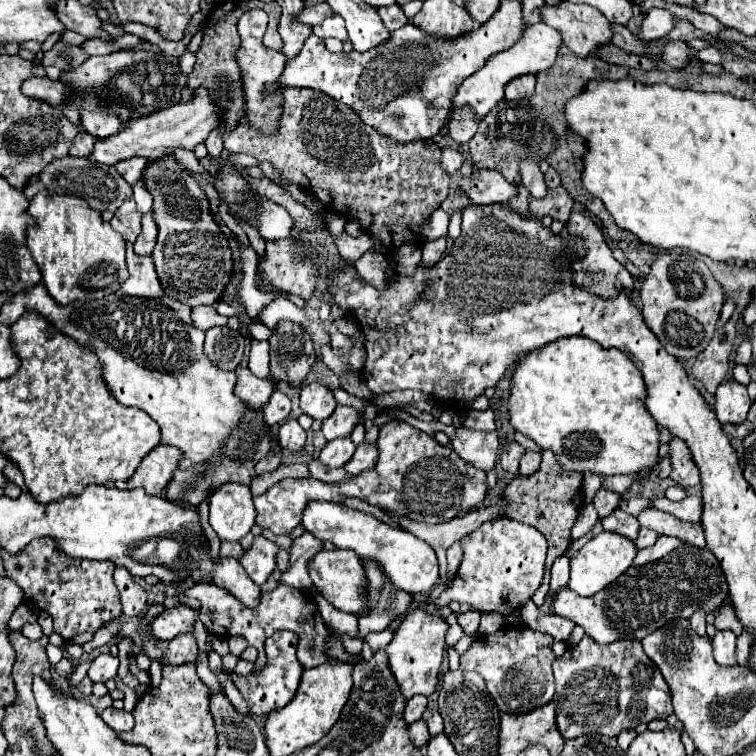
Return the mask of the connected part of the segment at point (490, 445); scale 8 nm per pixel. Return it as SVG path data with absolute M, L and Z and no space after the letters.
M459 425L455 427L455 435L451 437L451 447L461 459L465 459L465 463L487 473L495 465L499 441L495 431L485 433L485 431L473 431L467 429L465 425Z

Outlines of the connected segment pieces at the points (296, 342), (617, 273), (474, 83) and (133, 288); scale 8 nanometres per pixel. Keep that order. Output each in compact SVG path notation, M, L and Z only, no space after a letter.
M279 321L269 337L269 353L271 353L271 375L277 381L287 381L297 387L317 355L313 349L311 337L299 323Z
M573 209L571 217L569 217L569 223L567 223L567 229L569 229L569 233L581 235L583 243L589 245L589 247L587 247L587 253L573 263L573 275L575 275L577 285L583 287L583 289L587 289L587 291L591 291L591 293L597 293L597 295L601 295L601 297L613 297L613 295L617 295L615 283L621 283L621 285L625 287L625 291L631 293L633 279L631 279L629 271L627 271L619 261L613 259L611 249L609 249L607 243L605 243L605 237L603 237L601 231L591 223L591 219L585 217L579 209Z
M535 23L535 25L529 25L525 29L525 33L521 35L521 39L511 45L509 49L493 55L483 69L479 69L477 73L473 73L471 77L467 77L463 81L463 85L459 87L455 99L453 99L453 107L461 107L461 105L471 105L475 109L475 113L479 117L485 117L499 101L503 101L503 89L505 85L515 79L515 77L521 77L521 75L527 75L527 73L541 73L545 69L549 69L557 57L557 49L561 45L561 35L559 31L555 31L553 27L545 25L545 23Z
M127 245L127 271L129 279L123 283L123 293L143 299L161 299L163 287L157 281L153 259L149 255L137 255L133 245Z

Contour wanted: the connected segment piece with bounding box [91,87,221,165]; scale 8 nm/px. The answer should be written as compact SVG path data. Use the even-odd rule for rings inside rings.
M197 87L197 91L193 91L193 97L187 103L179 103L169 109L155 111L151 115L129 121L125 129L121 129L119 133L109 135L105 139L97 139L91 159L97 163L115 165L117 161L131 159L137 155L145 159L157 159L161 155L171 153L173 147L179 147L179 145L183 149L193 149L195 145L207 139L207 135L217 127L217 123L221 123L221 119L217 119L217 107L209 103L209 93L205 91L205 87Z

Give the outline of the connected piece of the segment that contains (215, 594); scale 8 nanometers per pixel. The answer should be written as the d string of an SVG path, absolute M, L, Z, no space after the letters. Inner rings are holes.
M195 583L191 589L185 591L185 595L187 597L195 597L201 603L201 615L199 615L199 619L201 619L201 623L205 625L205 629L209 633L219 635L219 637L239 635L239 637L247 639L247 643L251 647L257 649L258 657L257 661L255 661L255 671L261 671L266 666L267 657L265 651L263 651L263 643L277 629L289 629L289 631L299 633L297 659L299 659L299 663L303 667L317 667L321 663L335 661L335 659L329 659L325 655L327 647L333 645L333 633L327 629L323 617L319 615L317 605L303 591L297 591L295 587L279 585L271 593L263 593L261 605L257 609L243 607L233 595L229 595L229 591L225 591L223 587L217 587L213 583Z

